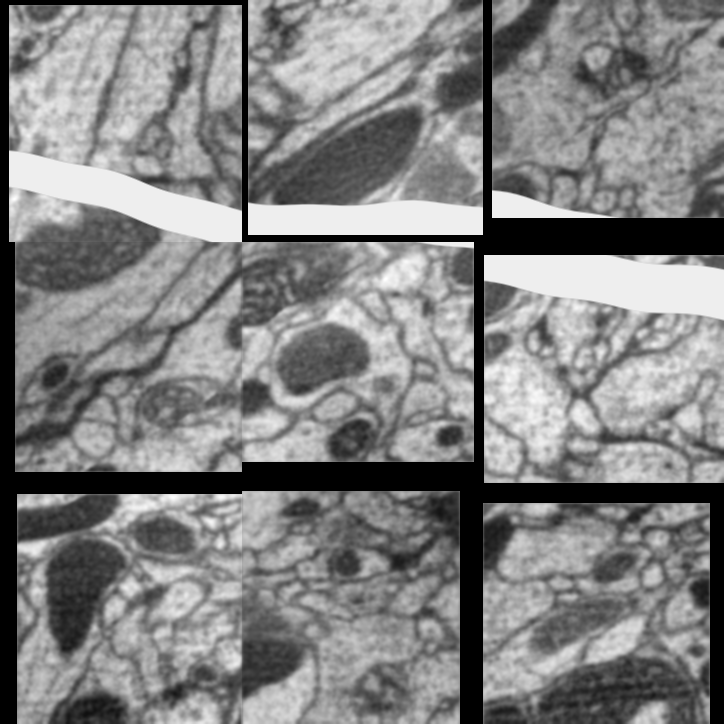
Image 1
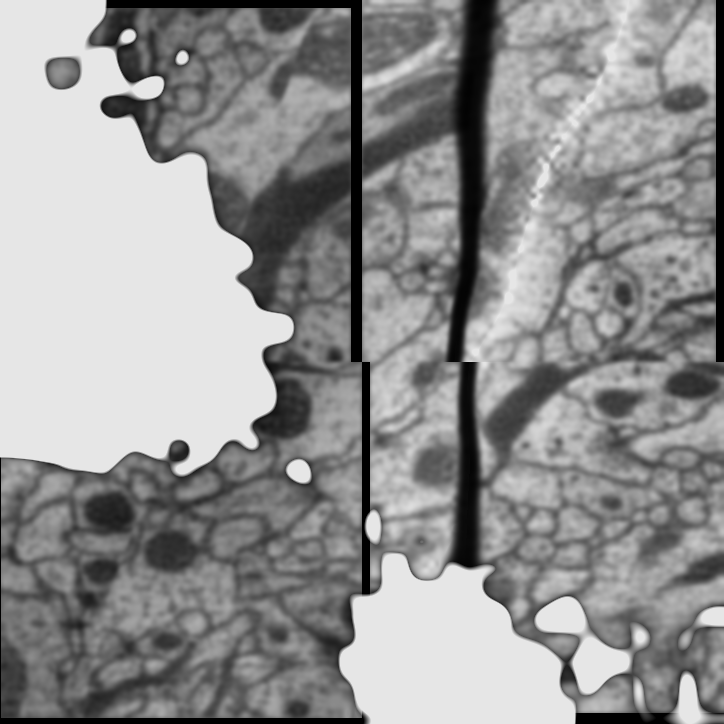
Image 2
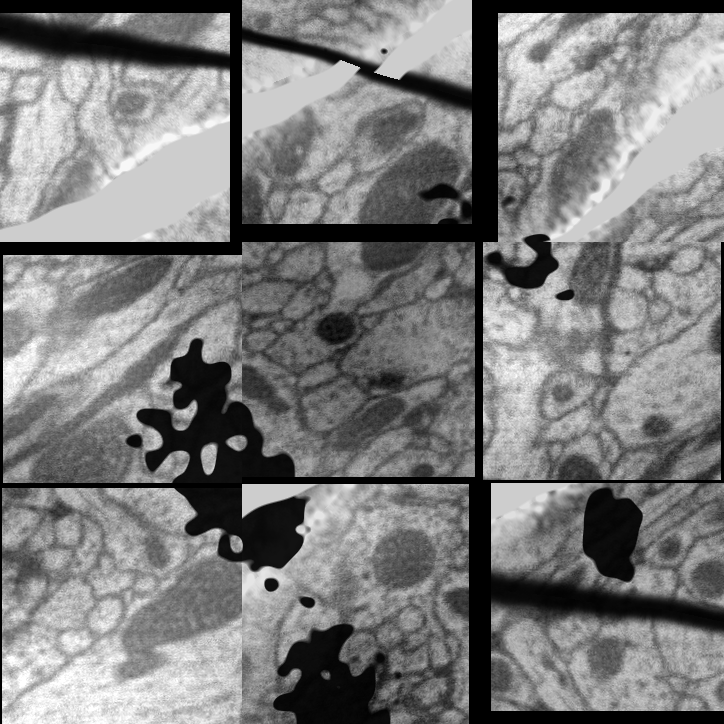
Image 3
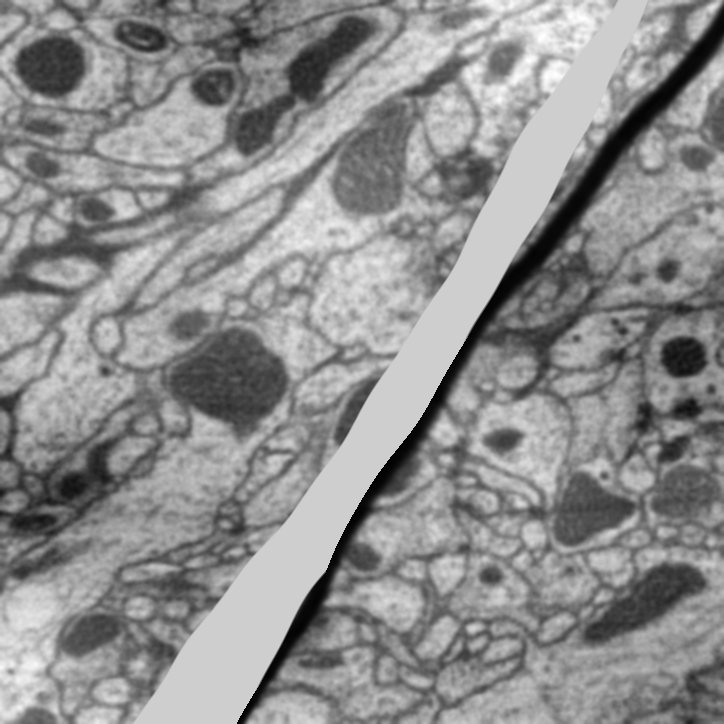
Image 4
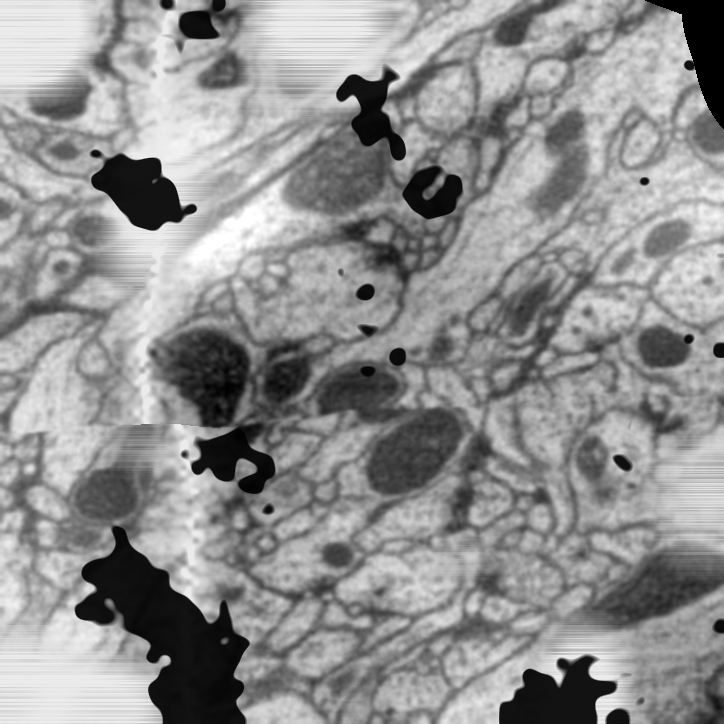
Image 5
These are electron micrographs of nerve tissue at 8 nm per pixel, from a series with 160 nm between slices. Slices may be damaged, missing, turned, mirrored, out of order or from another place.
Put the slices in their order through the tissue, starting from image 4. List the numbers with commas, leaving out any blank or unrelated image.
4, 5, 3, 2, 1

